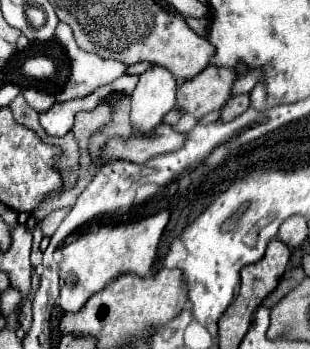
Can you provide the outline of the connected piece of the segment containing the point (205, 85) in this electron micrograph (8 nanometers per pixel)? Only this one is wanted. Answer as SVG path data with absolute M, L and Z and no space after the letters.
M209 65L193 79L181 83L175 107L181 113L193 113L197 119L225 105L231 95L231 85L237 79L233 69Z

